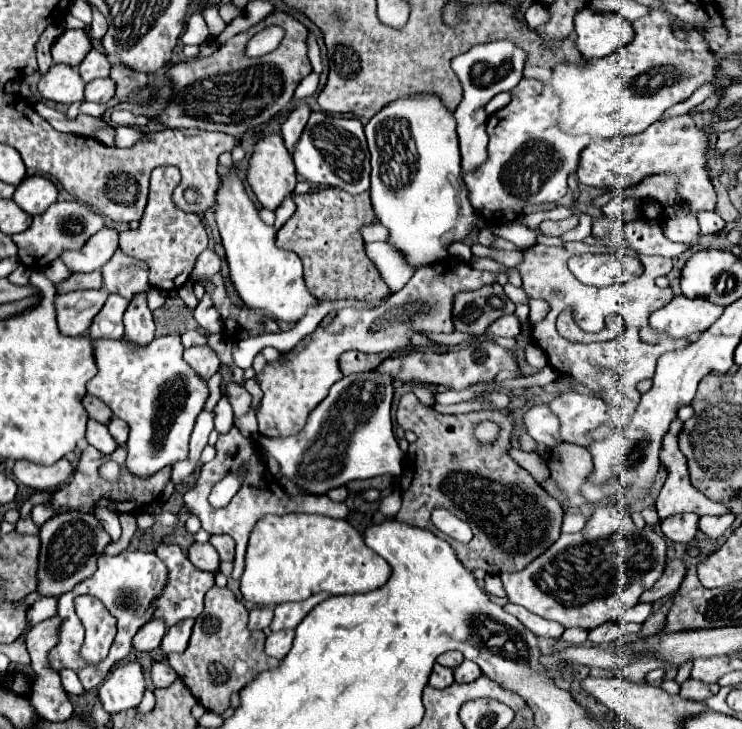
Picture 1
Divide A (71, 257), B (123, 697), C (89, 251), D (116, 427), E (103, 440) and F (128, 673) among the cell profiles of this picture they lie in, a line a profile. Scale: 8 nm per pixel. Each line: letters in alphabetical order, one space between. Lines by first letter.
A C
B F
D
E

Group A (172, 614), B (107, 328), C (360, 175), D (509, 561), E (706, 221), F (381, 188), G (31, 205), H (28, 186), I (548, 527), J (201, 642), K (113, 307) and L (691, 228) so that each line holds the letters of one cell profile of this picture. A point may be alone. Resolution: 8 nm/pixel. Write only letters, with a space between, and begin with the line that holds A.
A
B K
C
D I
E
F
G H
J
L

